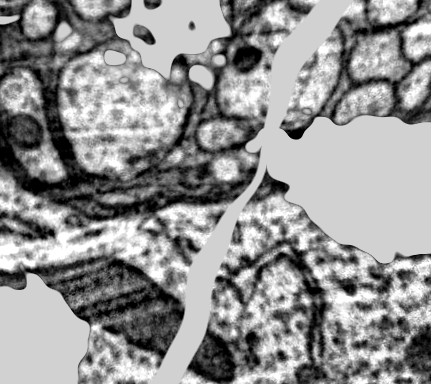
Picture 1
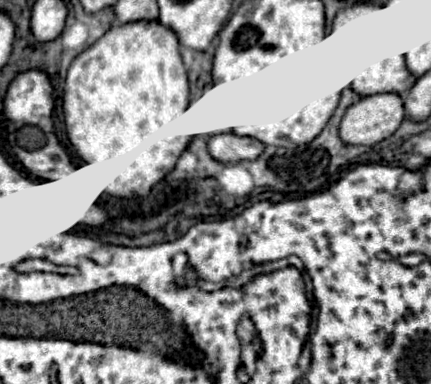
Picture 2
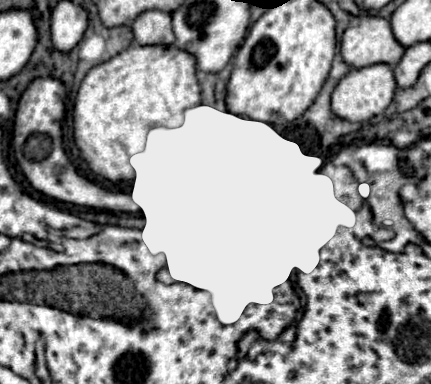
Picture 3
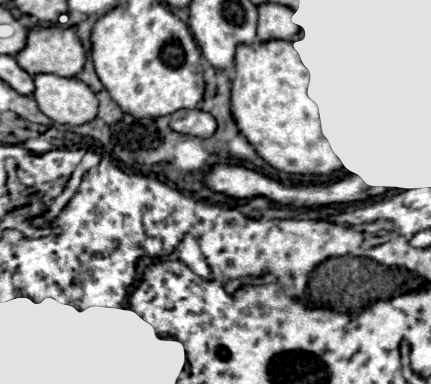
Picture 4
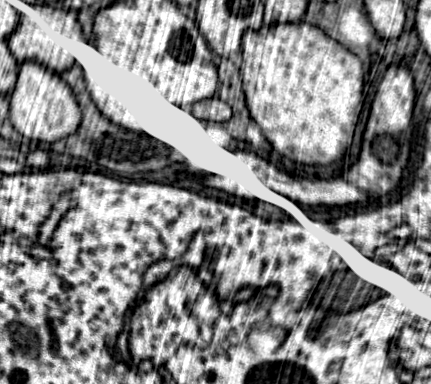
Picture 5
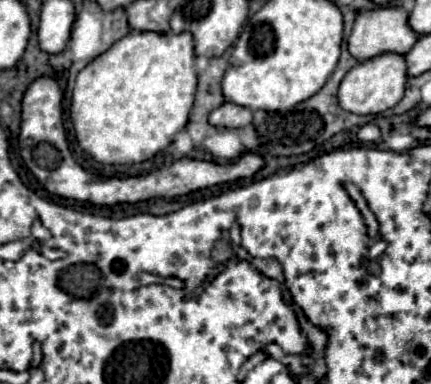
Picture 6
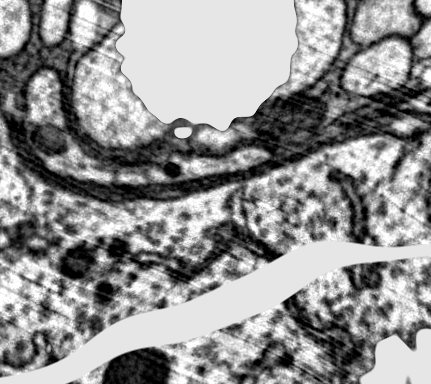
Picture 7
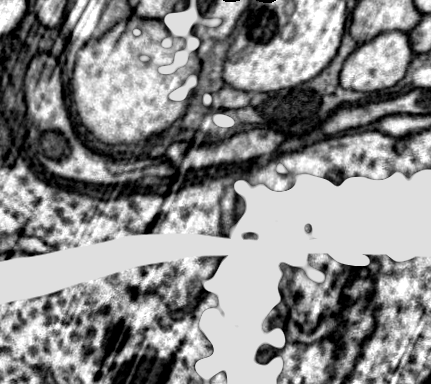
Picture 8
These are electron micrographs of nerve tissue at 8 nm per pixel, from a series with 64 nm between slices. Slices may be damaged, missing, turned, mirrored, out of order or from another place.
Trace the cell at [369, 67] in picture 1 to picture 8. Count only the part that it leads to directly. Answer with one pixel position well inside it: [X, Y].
[390, 10]

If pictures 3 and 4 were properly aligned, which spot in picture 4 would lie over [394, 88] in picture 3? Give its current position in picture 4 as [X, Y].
[39, 101]

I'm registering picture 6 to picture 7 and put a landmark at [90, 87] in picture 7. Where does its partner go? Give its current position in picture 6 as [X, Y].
[92, 98]

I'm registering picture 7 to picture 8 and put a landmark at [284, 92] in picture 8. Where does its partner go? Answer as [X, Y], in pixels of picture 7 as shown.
[285, 99]

